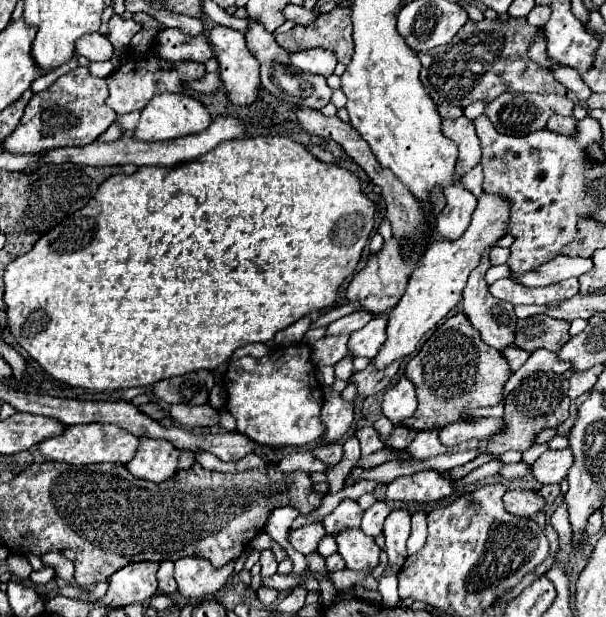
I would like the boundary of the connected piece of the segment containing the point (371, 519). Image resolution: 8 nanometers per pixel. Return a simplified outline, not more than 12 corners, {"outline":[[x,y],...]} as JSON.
{"outline":[[377,501],[363,513],[361,531],[381,535],[391,507]]}

